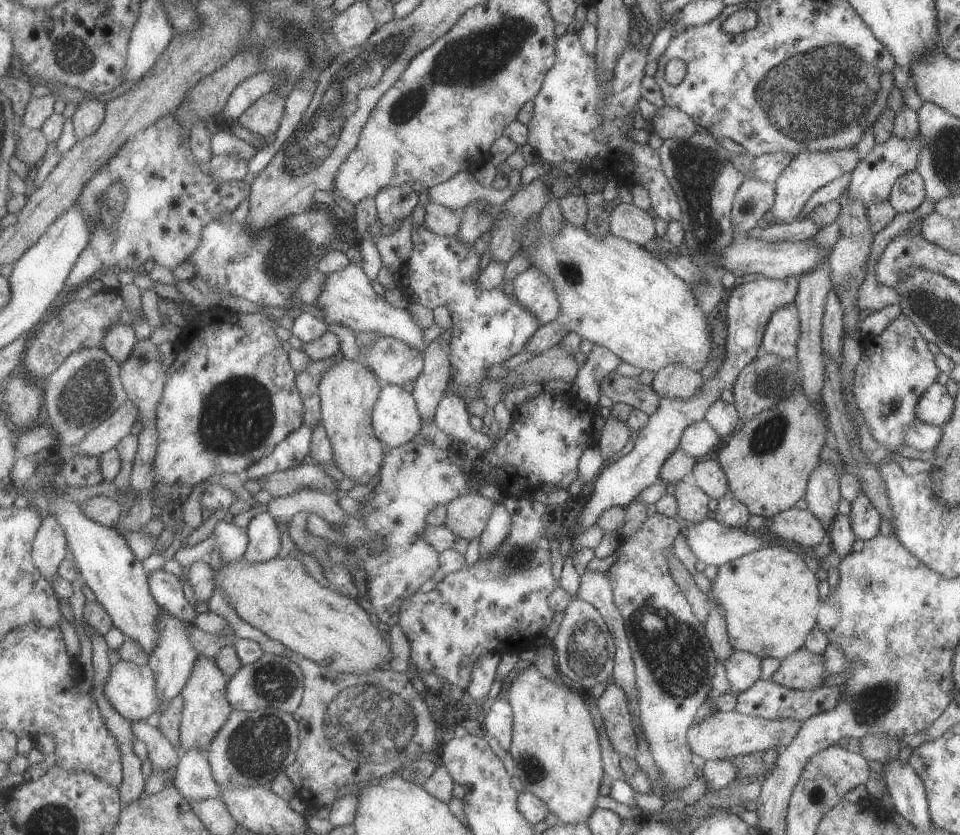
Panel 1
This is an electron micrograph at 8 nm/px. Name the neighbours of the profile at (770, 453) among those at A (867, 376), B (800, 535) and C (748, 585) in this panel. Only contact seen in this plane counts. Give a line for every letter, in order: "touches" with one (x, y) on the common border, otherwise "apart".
A: apart
B: touches (780, 511)
C: apart

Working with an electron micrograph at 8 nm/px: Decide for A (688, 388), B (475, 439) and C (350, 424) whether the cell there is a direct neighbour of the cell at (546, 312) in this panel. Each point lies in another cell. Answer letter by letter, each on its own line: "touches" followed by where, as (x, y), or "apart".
A: apart
B: apart
C: apart

